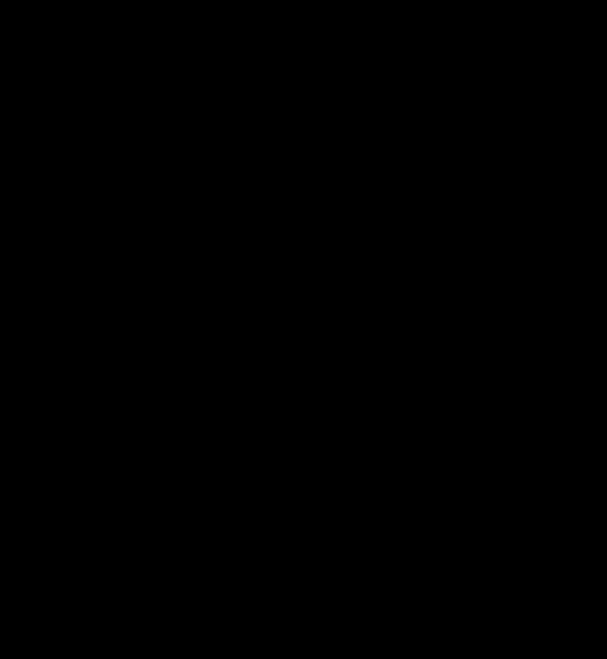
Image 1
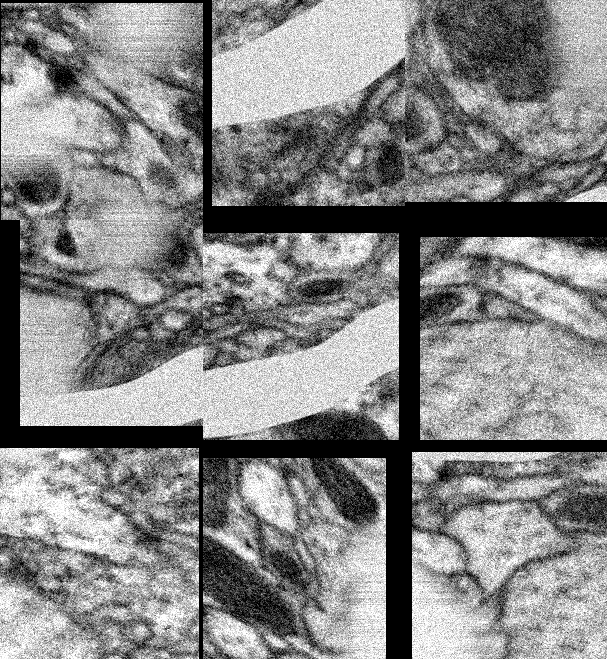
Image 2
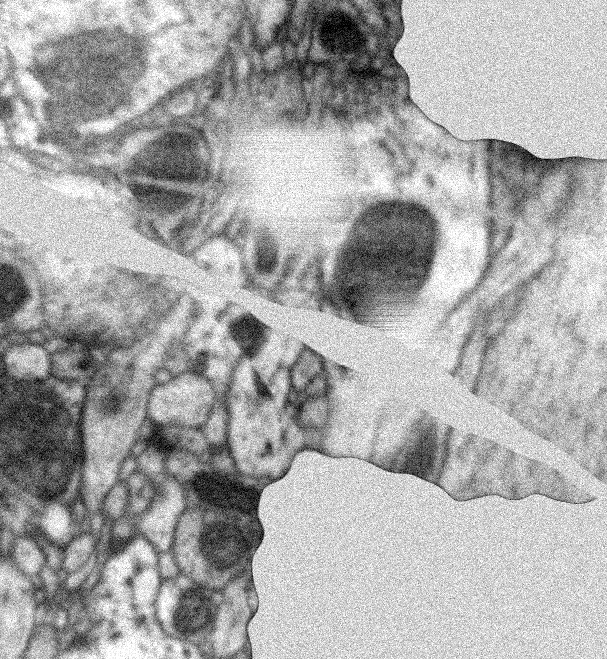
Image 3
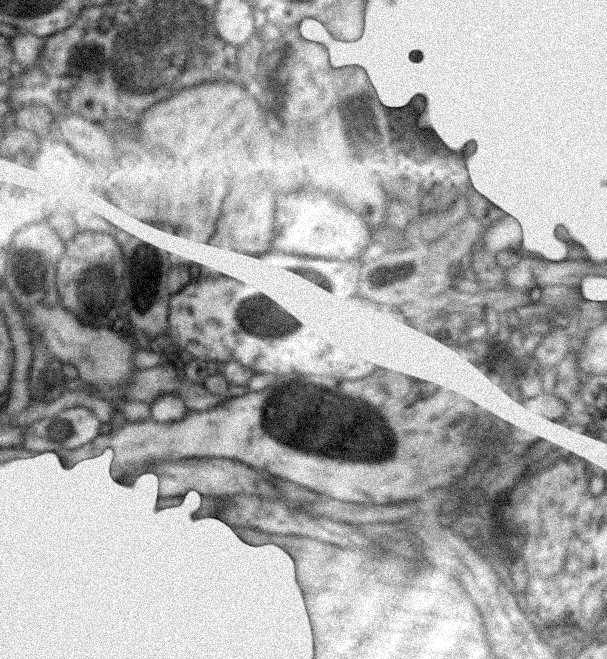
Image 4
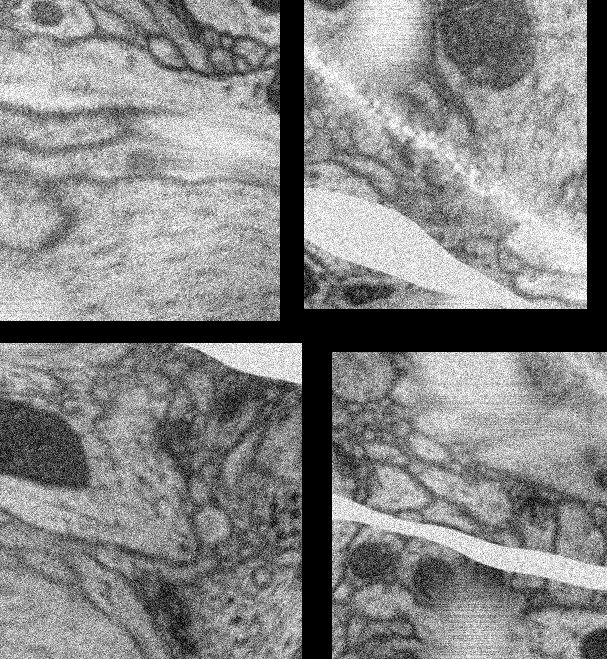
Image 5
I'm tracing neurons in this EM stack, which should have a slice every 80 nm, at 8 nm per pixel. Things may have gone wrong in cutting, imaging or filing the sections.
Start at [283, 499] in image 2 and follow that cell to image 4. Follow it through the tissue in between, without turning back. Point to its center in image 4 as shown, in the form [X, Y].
[233, 20]

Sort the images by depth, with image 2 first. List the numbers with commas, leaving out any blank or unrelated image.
2, 3, 5, 4

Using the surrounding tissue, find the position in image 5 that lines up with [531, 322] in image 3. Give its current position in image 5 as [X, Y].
[25, 585]

